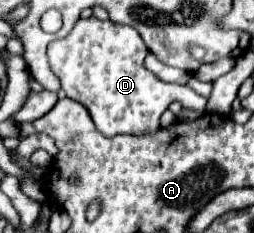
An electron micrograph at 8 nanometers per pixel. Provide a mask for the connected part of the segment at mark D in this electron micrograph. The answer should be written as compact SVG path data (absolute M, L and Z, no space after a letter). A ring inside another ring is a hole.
M95 16L79 18L69 36L51 42L47 48L49 66L61 80L65 94L89 110L103 136L145 134L157 130L161 114L173 100L179 100L187 110L205 112L207 98L199 96L189 86L159 80L143 64L147 54L149 50L135 28L99 20Z

